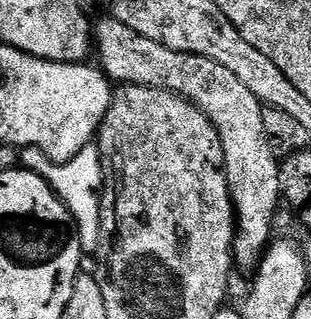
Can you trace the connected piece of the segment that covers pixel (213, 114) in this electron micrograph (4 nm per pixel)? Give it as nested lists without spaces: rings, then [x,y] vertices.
[[[114,17],[96,18],[93,40],[95,57],[101,60],[99,68],[110,82],[178,93],[211,119],[223,147],[225,174],[233,200],[233,259],[238,270],[256,270],[274,240],[273,220],[277,217],[277,208],[283,205],[281,166],[263,128],[265,109],[261,101],[227,67],[219,67],[219,63],[194,53],[171,51],[171,47],[163,47],[163,43],[139,35],[139,31],[131,31],[131,27]]]

